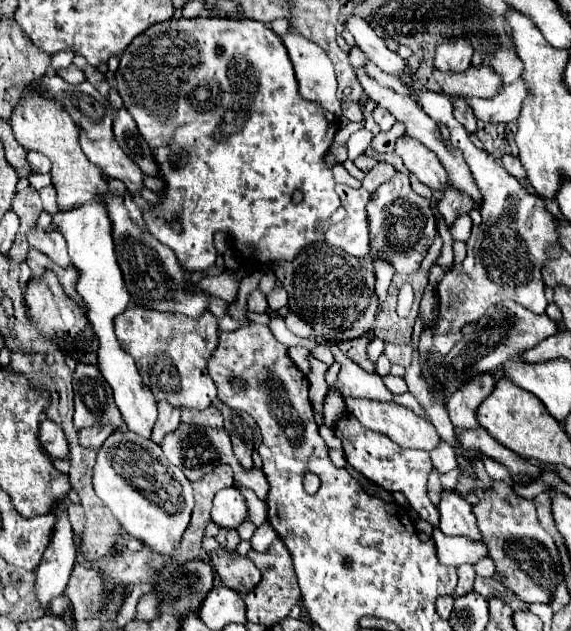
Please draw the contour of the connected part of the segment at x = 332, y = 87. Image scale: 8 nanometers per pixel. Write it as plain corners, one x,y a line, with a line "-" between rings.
296,31
284,35
282,43
292,59
302,97
320,103
326,111
340,117
342,111
336,97
336,75
328,55
316,43
308,41

